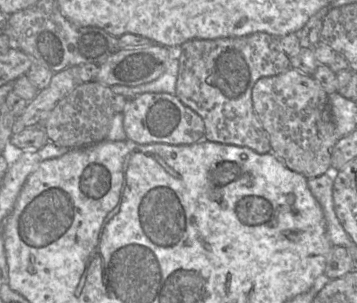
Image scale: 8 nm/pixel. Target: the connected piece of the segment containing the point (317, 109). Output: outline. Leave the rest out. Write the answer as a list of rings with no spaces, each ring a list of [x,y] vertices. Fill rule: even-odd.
[[[290,67],[287,71],[262,77],[252,89],[254,112],[268,133],[271,153],[290,170],[305,178],[316,178],[331,166],[332,150],[339,138],[328,94],[312,77]]]

